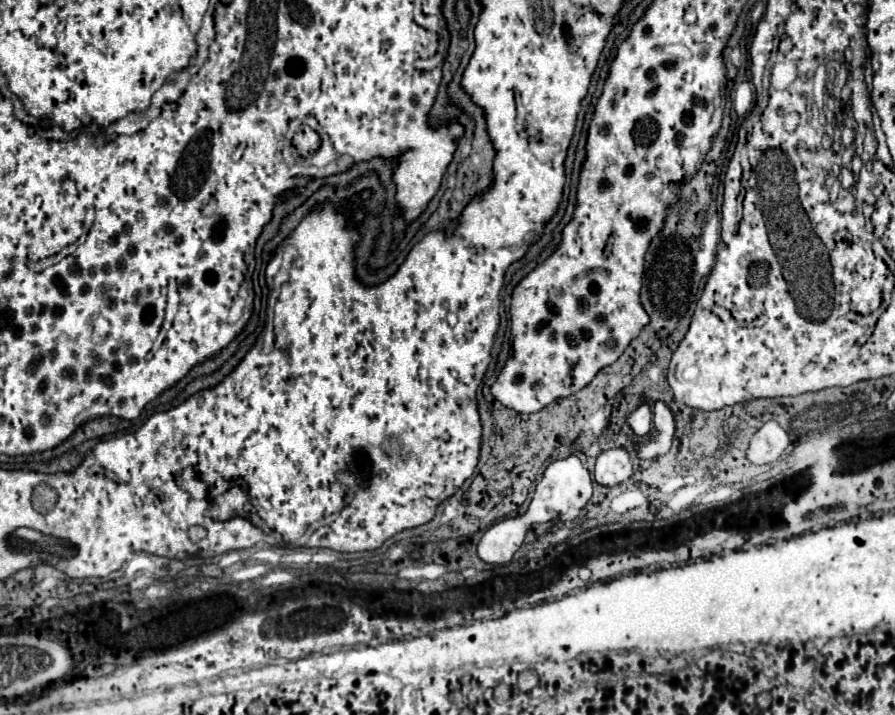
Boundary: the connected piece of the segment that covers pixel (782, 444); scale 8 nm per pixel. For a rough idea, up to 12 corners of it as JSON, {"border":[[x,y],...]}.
{"border":[[776,421],[754,433],[746,457],[754,465],[772,463],[790,443]]}

